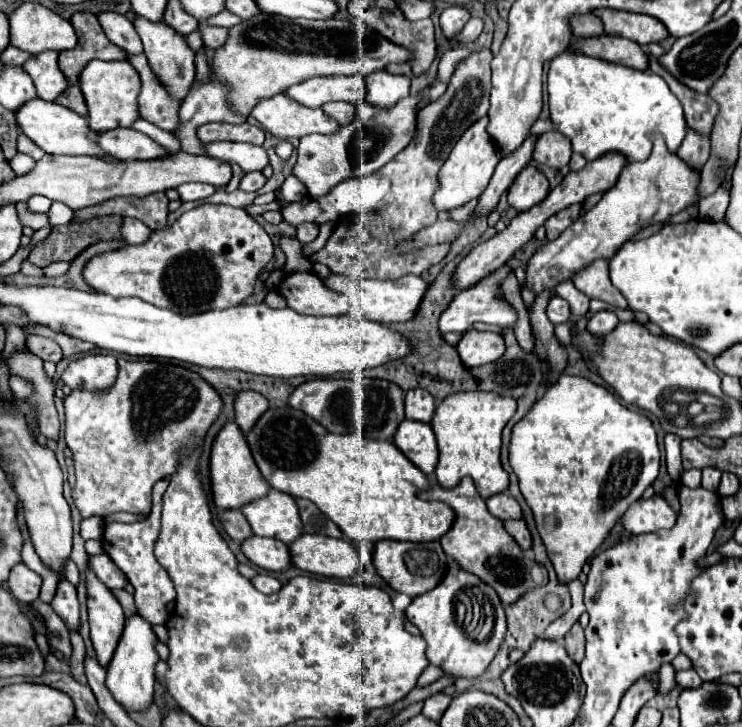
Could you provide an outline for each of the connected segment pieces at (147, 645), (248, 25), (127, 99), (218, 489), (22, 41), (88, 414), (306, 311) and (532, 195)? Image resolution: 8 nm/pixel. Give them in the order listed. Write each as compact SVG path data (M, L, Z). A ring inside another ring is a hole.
M133 613L127 623L123 637L115 649L115 655L107 667L107 687L113 693L113 697L123 705L123 709L145 709L153 701L153 685L155 685L155 665L159 661L157 655L157 635L153 631L153 625L141 617L139 613Z
M257 13L249 21L241 21L239 25L229 29L229 37L225 45L221 45L215 53L211 73L225 81L231 87L231 107L241 115L249 115L253 105L263 97L273 97L285 91L291 85L307 81L311 77L327 77L327 75L371 75L385 69L389 63L411 63L413 53L393 41L385 39L381 33L367 27L363 21L353 19L325 19L325 21L309 21L309 19L289 19L281 15Z
M93 61L81 71L79 77L85 103L89 107L89 127L97 133L115 127L131 127L137 115L137 95L141 91L141 79L129 61Z
M227 423L215 437L211 449L211 489L213 501L219 509L241 509L243 505L253 503L269 493L269 483L255 465L249 445L245 443L245 435L237 423Z
M23 3L9 15L11 25L11 45L39 55L43 51L55 49L65 51L77 45L77 35L73 25L61 15L39 3Z
M119 359L119 375L113 383L113 387L107 387L105 391L71 391L69 395L65 395L65 441L67 447L73 451L73 461L75 461L75 489L73 489L73 503L79 509L79 513L83 517L91 517L91 515L111 515L111 513L149 513L151 511L151 489L159 479L169 477L179 461L177 449L183 443L189 443L189 439L193 437L201 437L207 433L207 429L211 427L211 423L219 417L219 413L223 411L223 399L219 395L219 391L207 383L201 375L197 375L191 369L185 369L181 365L171 365L171 363L157 363L157 361L149 361L149 359Z
M311 271L285 275L277 291L301 315L345 315L349 311L347 297L329 291Z
M525 167L509 187L509 205L517 209L519 213L529 211L529 207L535 207L537 203L543 203L545 195L549 195L551 187L547 177L537 167Z

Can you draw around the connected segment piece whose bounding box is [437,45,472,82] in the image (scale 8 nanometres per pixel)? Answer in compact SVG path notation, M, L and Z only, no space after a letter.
M455 45L454 47L448 49L440 59L437 71L438 78L443 82L449 82L455 70L455 65L459 61L469 57L471 53L472 52L464 46Z

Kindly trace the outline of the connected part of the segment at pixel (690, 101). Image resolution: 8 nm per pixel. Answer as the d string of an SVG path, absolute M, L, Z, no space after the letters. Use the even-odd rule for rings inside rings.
M649 57L649 69L657 75L661 75L671 91L677 95L677 99L681 101L683 105L683 111L685 111L685 121L689 127L697 129L697 131L703 131L705 135L711 133L711 125L713 125L713 119L717 115L717 103L713 99L709 99L707 95L699 95L691 89L687 89L685 85L681 85L677 79L673 79L659 63L655 57Z

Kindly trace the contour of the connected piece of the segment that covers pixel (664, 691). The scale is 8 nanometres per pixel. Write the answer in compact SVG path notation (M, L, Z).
M665 663L655 671L655 679L657 679L655 683L659 683L659 685L655 685L657 687L657 695L669 695L677 687L675 673L677 671L675 671L675 667L671 663Z

